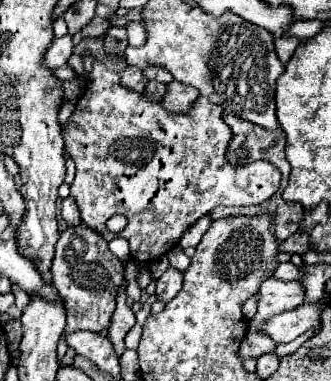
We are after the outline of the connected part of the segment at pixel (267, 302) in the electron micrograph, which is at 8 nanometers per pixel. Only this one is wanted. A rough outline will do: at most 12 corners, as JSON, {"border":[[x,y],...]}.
{"border":[[265,278],[251,332],[271,316],[303,304],[297,280]]}

